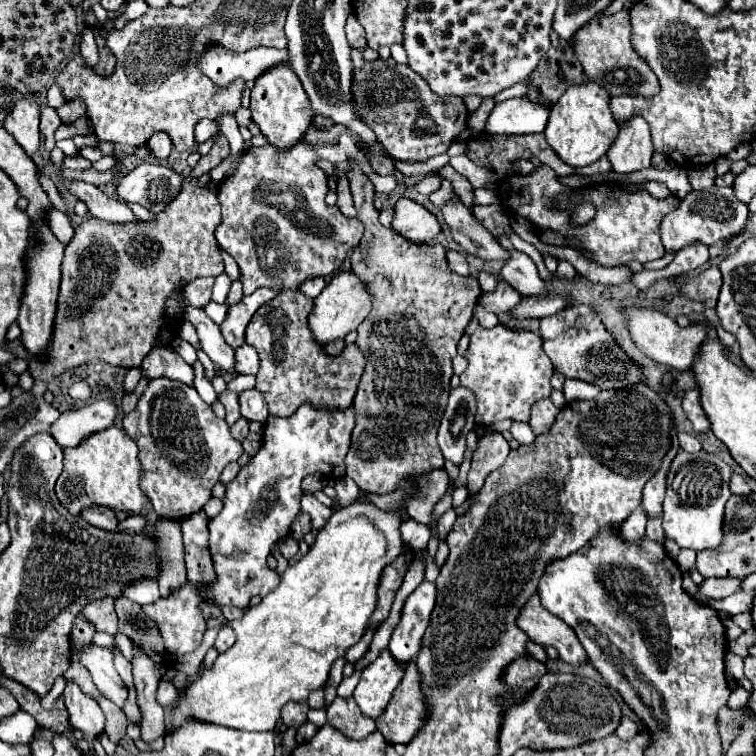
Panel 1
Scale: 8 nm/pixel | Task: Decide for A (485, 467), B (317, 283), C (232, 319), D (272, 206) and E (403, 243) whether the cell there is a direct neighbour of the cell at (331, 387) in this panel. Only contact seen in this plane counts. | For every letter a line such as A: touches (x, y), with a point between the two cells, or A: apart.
A: apart
B: touches (305, 294)
C: touches (255, 312)
D: touches (289, 289)
E: touches (363, 372)

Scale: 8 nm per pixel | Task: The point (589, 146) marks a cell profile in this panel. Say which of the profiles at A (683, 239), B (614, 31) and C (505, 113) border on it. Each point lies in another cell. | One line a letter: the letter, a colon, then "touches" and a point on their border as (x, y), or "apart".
A: apart
B: touches (600, 86)
C: touches (547, 121)

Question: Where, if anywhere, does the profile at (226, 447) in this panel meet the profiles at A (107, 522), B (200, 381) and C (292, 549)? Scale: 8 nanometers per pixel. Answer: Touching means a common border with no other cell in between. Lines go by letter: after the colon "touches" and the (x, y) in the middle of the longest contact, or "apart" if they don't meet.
A: apart
B: touches (200, 395)
C: apart

